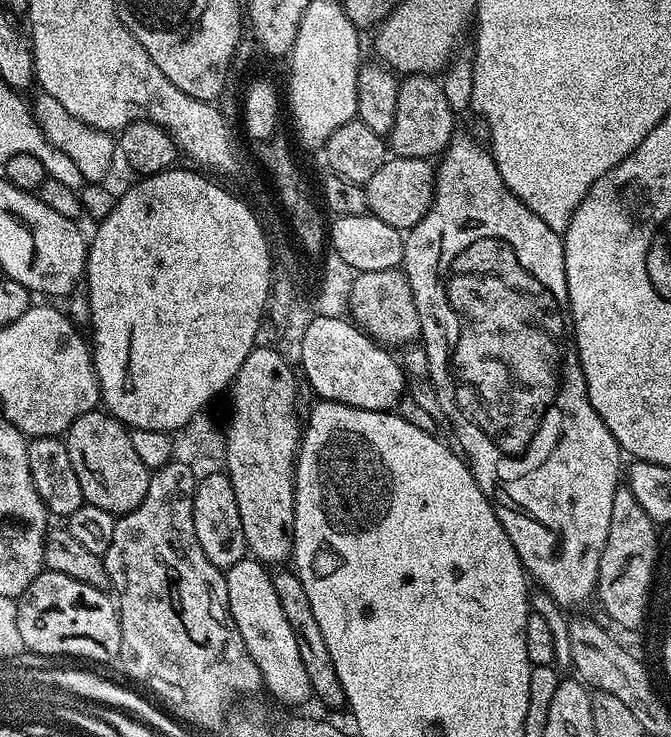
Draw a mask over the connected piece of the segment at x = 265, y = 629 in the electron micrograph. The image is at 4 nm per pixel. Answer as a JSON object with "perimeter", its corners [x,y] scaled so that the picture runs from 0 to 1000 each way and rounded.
{"perimeter":[[[380,757],[356,760],[335,776],[340,826],[379,893],[379,904],[390,915],[390,929],[411,950],[423,955],[453,955],[466,948],[462,919],[456,916],[456,902],[444,887],[444,866],[426,844],[426,833],[414,818],[414,806],[408,806],[405,776]]]}

